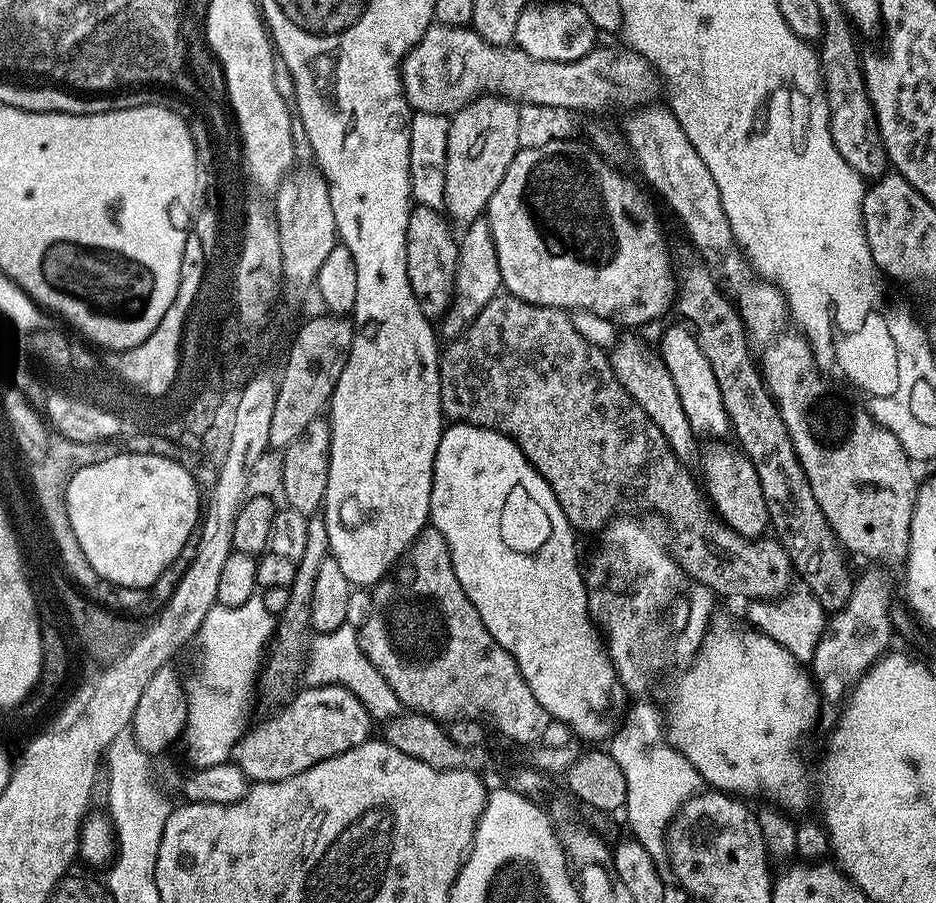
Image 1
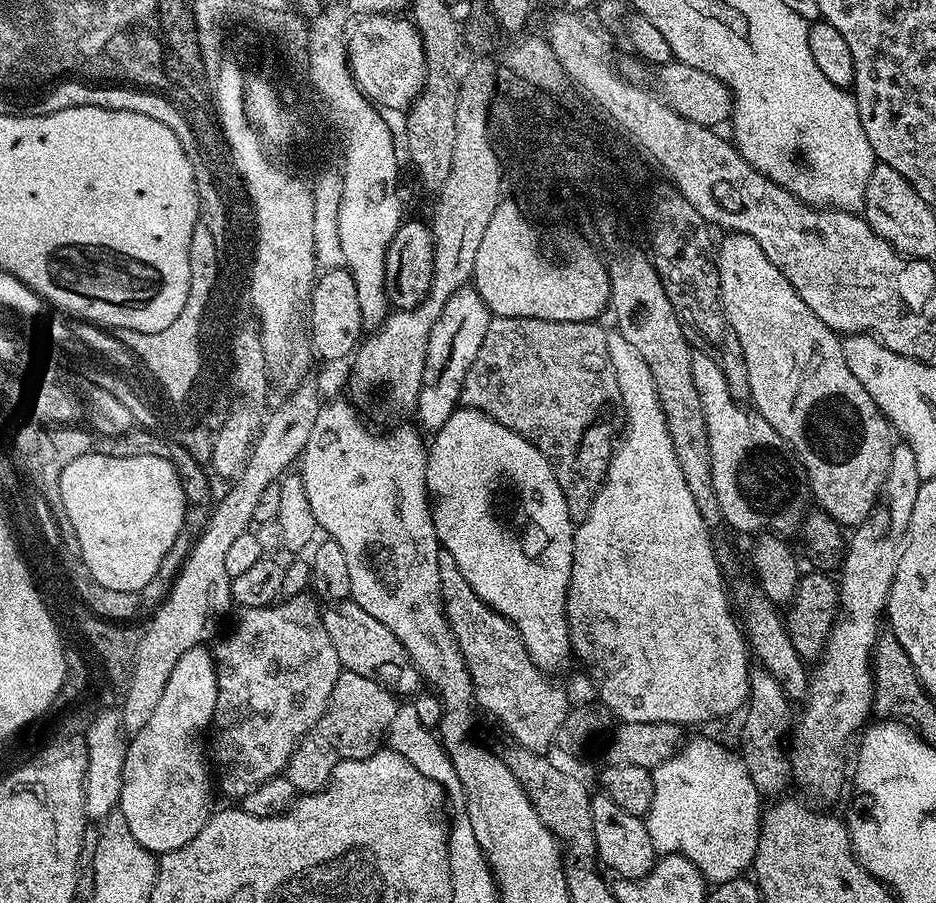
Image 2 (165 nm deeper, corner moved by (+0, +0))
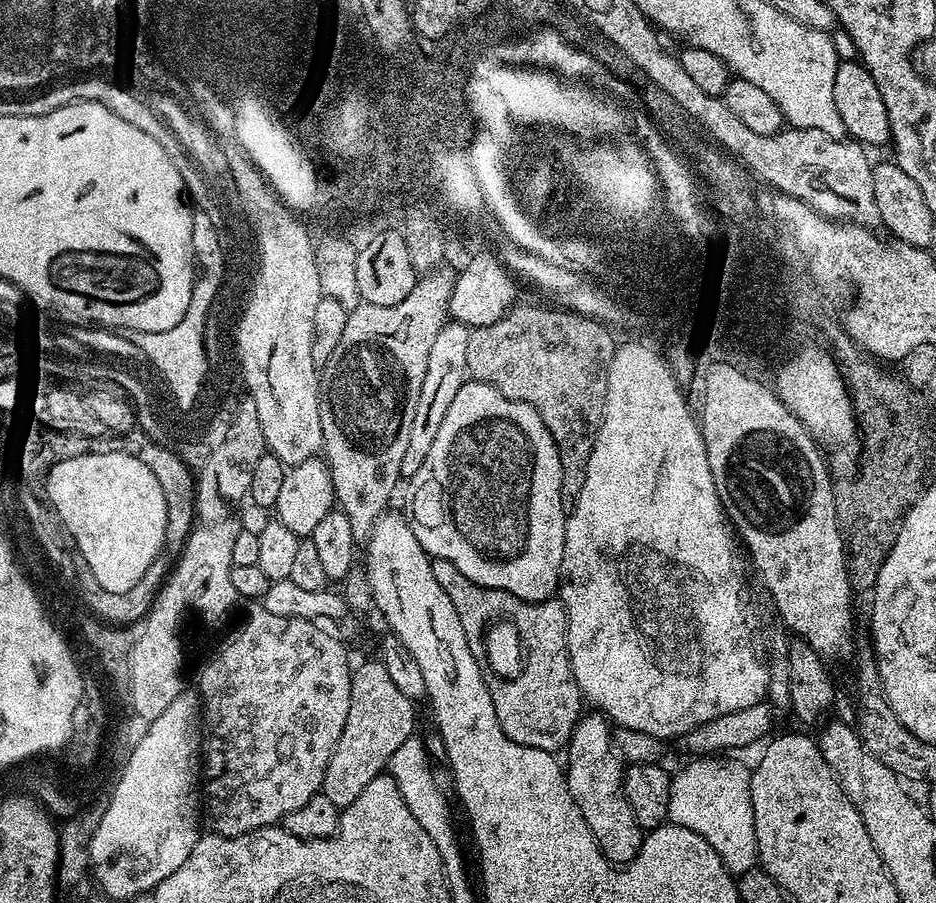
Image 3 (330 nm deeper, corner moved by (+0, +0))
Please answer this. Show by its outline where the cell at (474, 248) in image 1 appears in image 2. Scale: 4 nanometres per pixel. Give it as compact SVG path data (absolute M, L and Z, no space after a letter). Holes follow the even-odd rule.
M465 286L450 294L450 302L442 306L442 314L438 314L434 330L430 330L426 366L422 370L422 386L414 413L415 419L420 419L419 427L425 433L434 434L442 426L446 426L446 422L456 411L464 379L470 366L474 366L474 358L478 358L478 350L482 350L482 338L486 338L492 317L492 311L474 286Z

